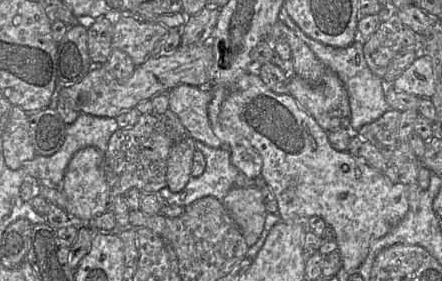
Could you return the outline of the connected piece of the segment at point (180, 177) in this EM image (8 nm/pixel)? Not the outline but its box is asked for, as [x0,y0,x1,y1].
[166,136,197,193]

